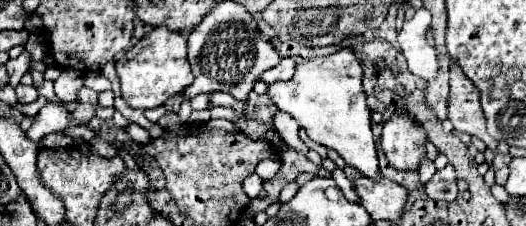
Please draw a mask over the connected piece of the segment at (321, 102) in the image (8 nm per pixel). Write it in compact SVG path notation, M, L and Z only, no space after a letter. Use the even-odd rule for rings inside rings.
M342 47L328 57L300 61L294 77L268 85L266 95L280 111L290 113L312 141L338 151L338 155L362 175L380 179L376 145L370 129L370 109L366 107L366 93L362 91L362 75L362 65L358 57L354 57L354 49Z

